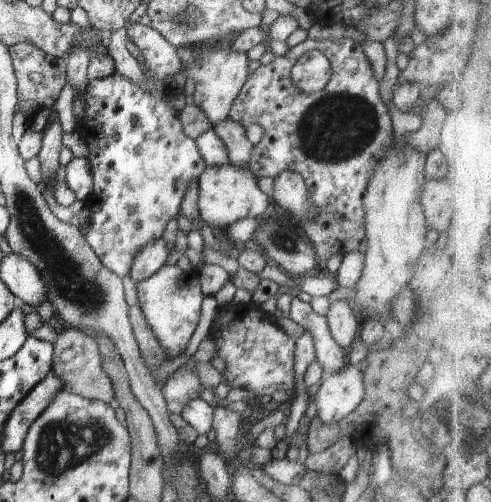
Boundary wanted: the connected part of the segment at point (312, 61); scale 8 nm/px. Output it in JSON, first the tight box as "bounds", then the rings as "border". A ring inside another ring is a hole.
{"bounds":[290,50,332,93],"border":[[[320,50],[307,51],[297,59],[290,77],[301,92],[314,93],[323,90],[332,78],[331,63]]]}

